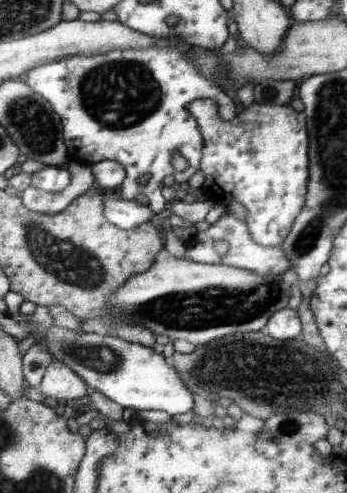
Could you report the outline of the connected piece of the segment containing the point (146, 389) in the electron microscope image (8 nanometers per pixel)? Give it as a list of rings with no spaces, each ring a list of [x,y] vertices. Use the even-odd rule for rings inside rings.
[[[36,321],[28,330],[34,342],[40,342],[55,360],[65,362],[71,370],[82,375],[87,386],[107,395],[109,400],[123,409],[137,412],[159,410],[173,418],[175,414],[185,414],[193,408],[190,388],[185,385],[175,366],[167,366],[165,358],[161,354],[155,354],[151,347],[127,342],[126,339],[113,335],[76,333],[55,324],[46,328]]]

